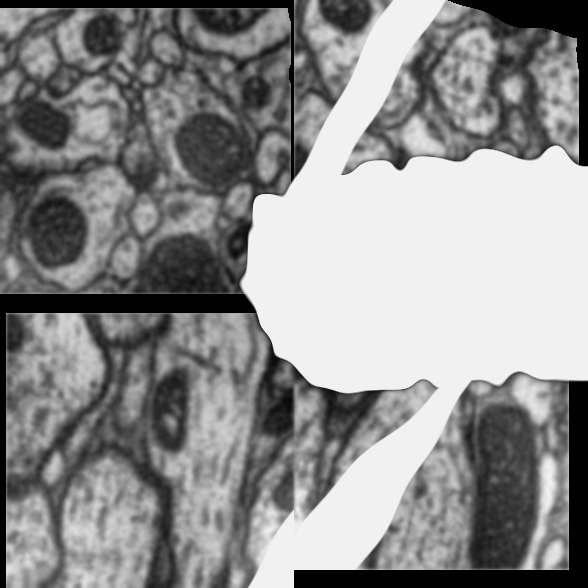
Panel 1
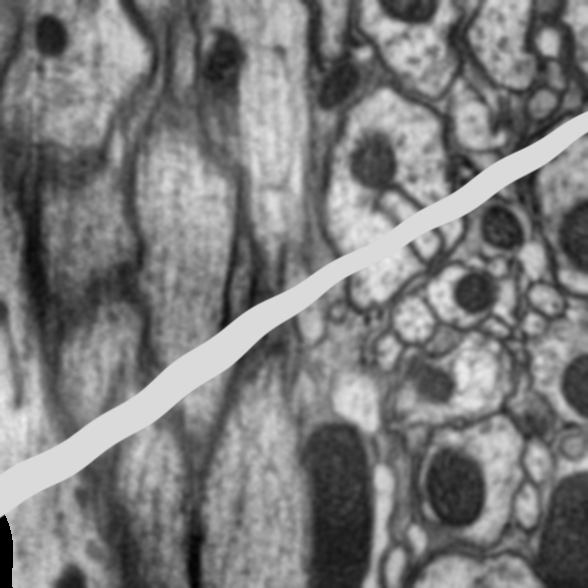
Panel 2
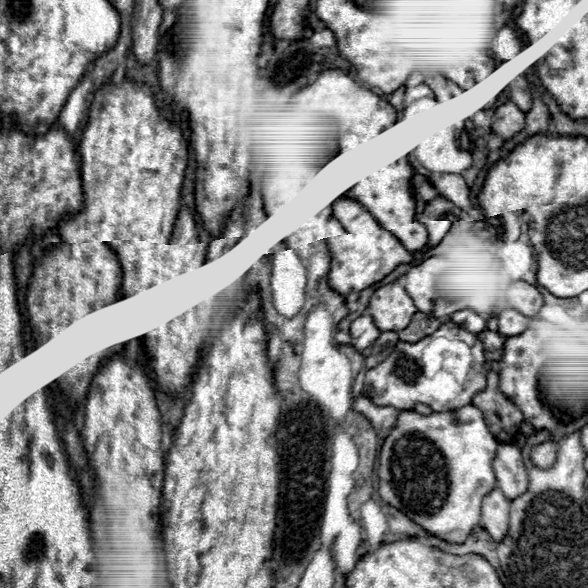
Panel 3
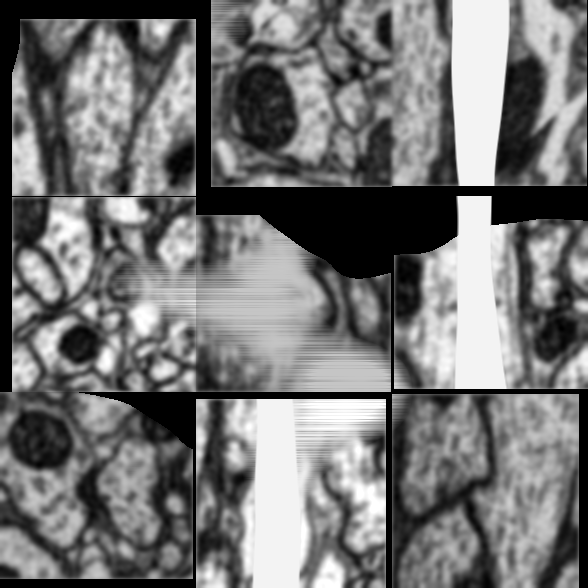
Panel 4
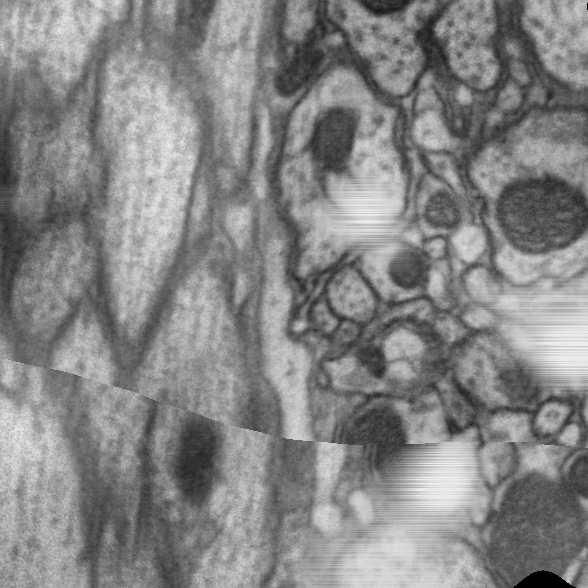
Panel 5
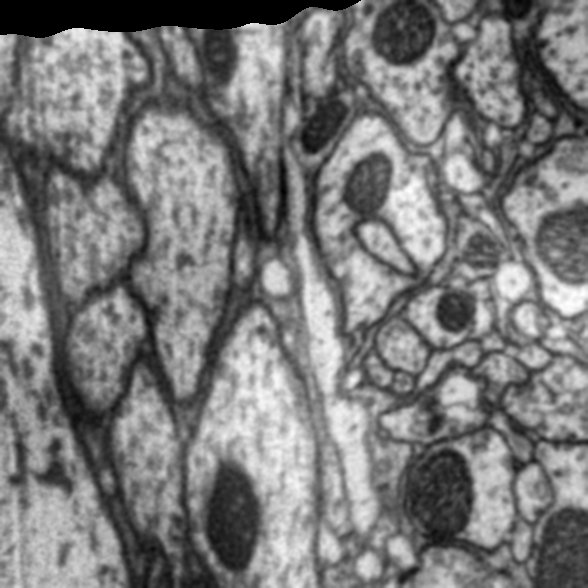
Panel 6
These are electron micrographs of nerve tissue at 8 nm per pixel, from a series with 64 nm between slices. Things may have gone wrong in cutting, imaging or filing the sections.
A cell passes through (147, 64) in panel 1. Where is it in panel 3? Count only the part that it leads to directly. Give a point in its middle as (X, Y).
(511, 324)

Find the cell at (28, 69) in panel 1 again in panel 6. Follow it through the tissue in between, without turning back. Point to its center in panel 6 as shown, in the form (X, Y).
(404, 349)

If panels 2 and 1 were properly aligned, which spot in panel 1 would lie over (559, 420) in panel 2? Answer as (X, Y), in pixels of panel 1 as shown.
(172, 180)

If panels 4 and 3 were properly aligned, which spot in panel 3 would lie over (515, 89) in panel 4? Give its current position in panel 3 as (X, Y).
(302, 433)

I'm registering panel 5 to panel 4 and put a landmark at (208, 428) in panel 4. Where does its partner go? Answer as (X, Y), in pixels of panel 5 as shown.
(195, 154)

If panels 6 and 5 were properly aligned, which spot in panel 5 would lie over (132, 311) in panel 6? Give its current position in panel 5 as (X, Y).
(87, 232)

